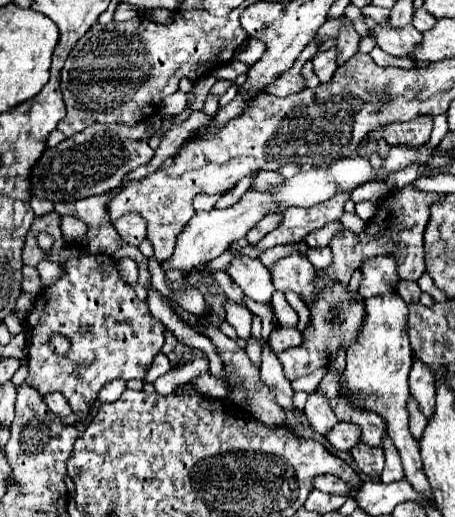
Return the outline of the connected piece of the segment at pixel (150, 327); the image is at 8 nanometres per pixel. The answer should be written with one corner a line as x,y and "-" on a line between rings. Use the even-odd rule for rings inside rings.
56,211
32,223
22,251
24,263
34,263
38,261
38,253
44,253
36,241
42,231
54,239
48,259
58,261
64,267
64,275
52,287
38,293
32,315
28,315
28,381
40,395
60,391
74,413
86,419
106,383
114,379
144,379
154,355
162,349
166,327
150,315
148,305
136,297
126,281
122,281
118,269
112,265
112,257
102,253
90,255
64,241
60,233
60,215
-
54,333
62,333
70,339
66,355
56,355
48,349
48,341

